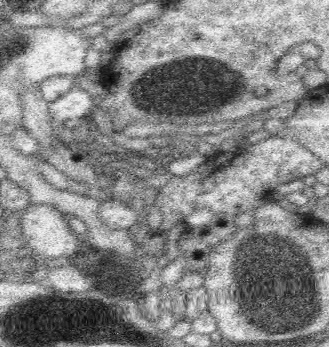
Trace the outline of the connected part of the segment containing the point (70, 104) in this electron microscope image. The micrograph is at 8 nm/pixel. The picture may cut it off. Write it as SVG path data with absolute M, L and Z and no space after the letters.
M71 87L65 95L50 103L49 110L53 121L61 122L81 117L84 122L84 116L87 116L95 105L87 91L79 87Z

